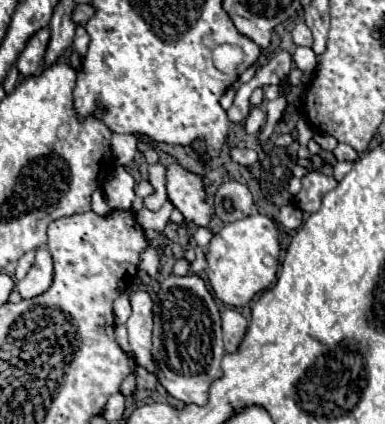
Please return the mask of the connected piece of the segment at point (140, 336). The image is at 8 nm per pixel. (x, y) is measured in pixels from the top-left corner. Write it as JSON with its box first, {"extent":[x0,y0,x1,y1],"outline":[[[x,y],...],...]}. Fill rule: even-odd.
{"extent":[127,289,155,373],"outline":[[[139,289],[139,291],[131,293],[131,307],[133,307],[133,313],[127,319],[131,351],[135,353],[139,365],[143,365],[155,373],[155,365],[151,359],[151,329],[153,329],[151,307],[153,307],[153,301],[143,289]]]}

